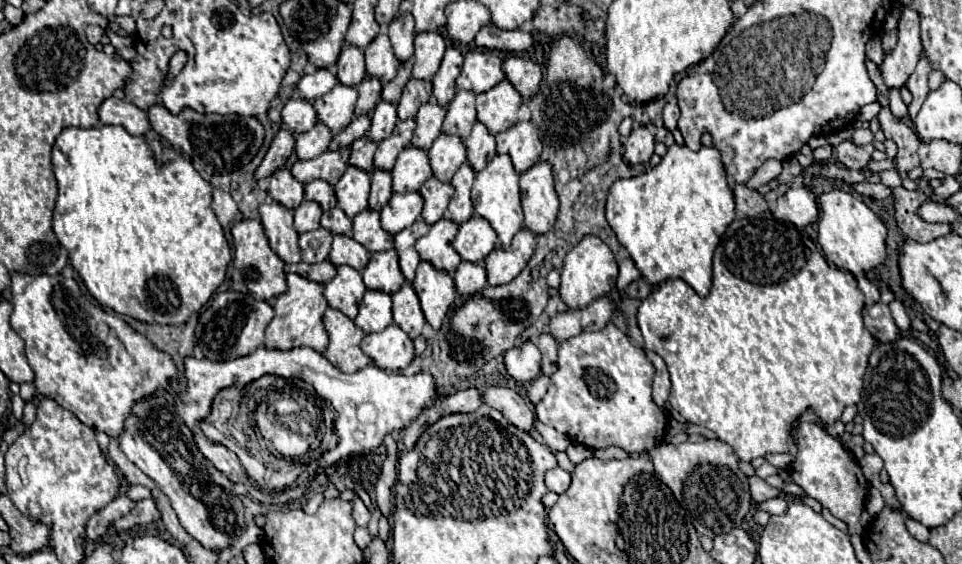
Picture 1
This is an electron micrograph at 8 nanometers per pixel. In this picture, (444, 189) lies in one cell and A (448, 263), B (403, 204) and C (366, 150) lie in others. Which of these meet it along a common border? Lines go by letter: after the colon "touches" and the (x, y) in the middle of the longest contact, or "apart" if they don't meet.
A: touches (438, 220)
B: touches (423, 202)
C: apart

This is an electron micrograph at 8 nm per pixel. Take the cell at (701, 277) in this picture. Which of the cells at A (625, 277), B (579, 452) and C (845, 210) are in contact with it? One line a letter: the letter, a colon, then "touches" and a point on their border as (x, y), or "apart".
A: touches (636, 266)
B: apart
C: apart

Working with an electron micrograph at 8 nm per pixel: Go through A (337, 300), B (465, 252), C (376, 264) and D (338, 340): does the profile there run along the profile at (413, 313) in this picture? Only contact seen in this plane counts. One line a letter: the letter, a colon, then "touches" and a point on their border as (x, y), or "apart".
A: apart
B: apart
C: touches (399, 288)
D: apart

